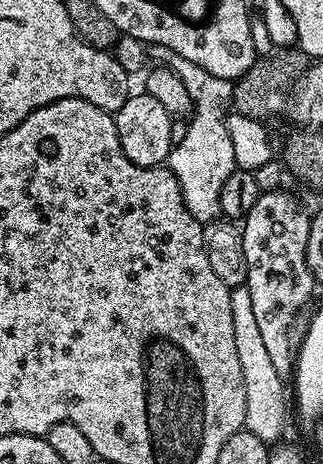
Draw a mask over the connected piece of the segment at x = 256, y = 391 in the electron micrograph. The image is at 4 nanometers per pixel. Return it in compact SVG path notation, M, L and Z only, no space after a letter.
M246 287L231 289L233 307L233 339L237 343L237 360L241 362L241 375L245 375L245 419L243 429L257 435L257 439L275 443L283 433L283 424L287 421L287 389L285 379L277 375L272 359L263 344L261 330L253 316L253 307Z

